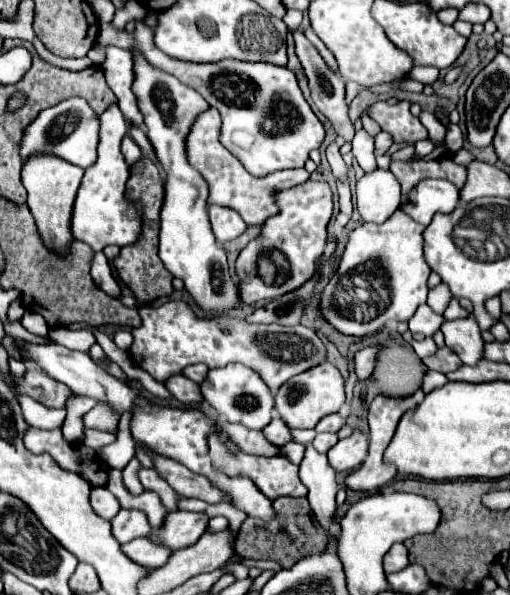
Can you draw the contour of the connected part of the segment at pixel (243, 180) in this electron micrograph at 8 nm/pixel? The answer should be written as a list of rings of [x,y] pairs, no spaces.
[[[211,108],[205,114],[201,114],[201,118],[197,118],[197,122],[193,124],[193,130],[189,132],[189,138],[187,138],[189,162],[207,178],[209,204],[229,206],[229,208],[237,210],[249,226],[261,226],[271,214],[277,214],[277,210],[279,210],[275,204],[275,194],[285,188],[303,184],[305,180],[309,180],[309,174],[305,168],[297,168],[297,170],[281,170],[281,172],[273,172],[269,176],[257,178],[257,176],[249,174],[243,168],[243,164],[227,148],[223,148],[223,144],[219,142],[219,130],[221,130],[221,118],[219,118],[217,110]]]

